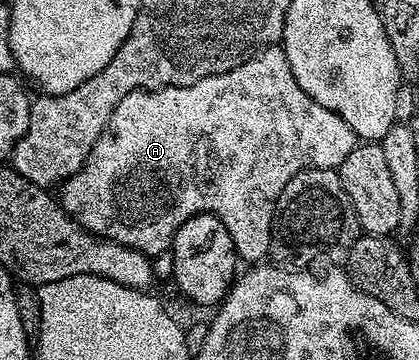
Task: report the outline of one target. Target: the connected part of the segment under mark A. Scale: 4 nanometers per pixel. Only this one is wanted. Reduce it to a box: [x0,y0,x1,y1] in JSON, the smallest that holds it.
[61,45,357,265]

